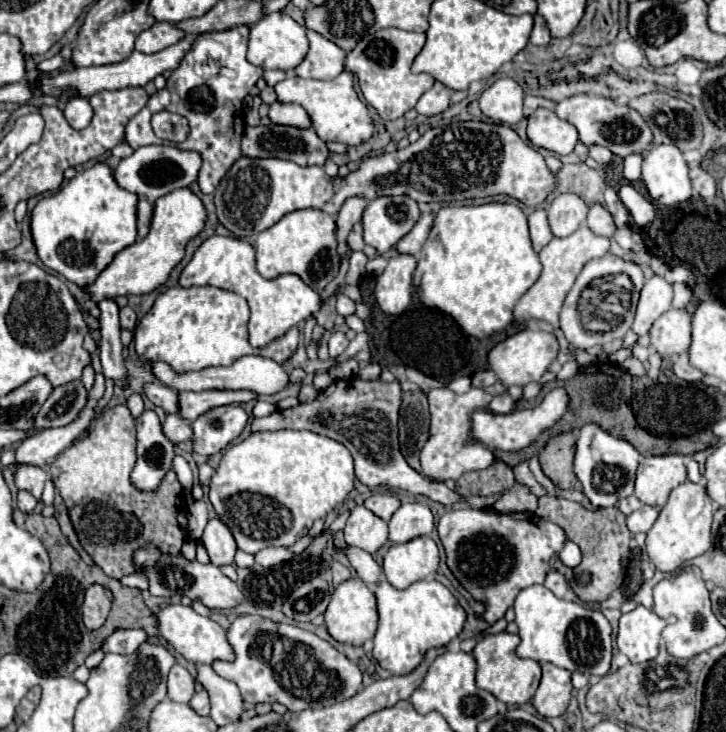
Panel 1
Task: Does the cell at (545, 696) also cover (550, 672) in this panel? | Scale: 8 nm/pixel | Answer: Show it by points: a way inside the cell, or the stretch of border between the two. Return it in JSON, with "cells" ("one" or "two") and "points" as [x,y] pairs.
{"cells":"one","points":[[547,684]]}

